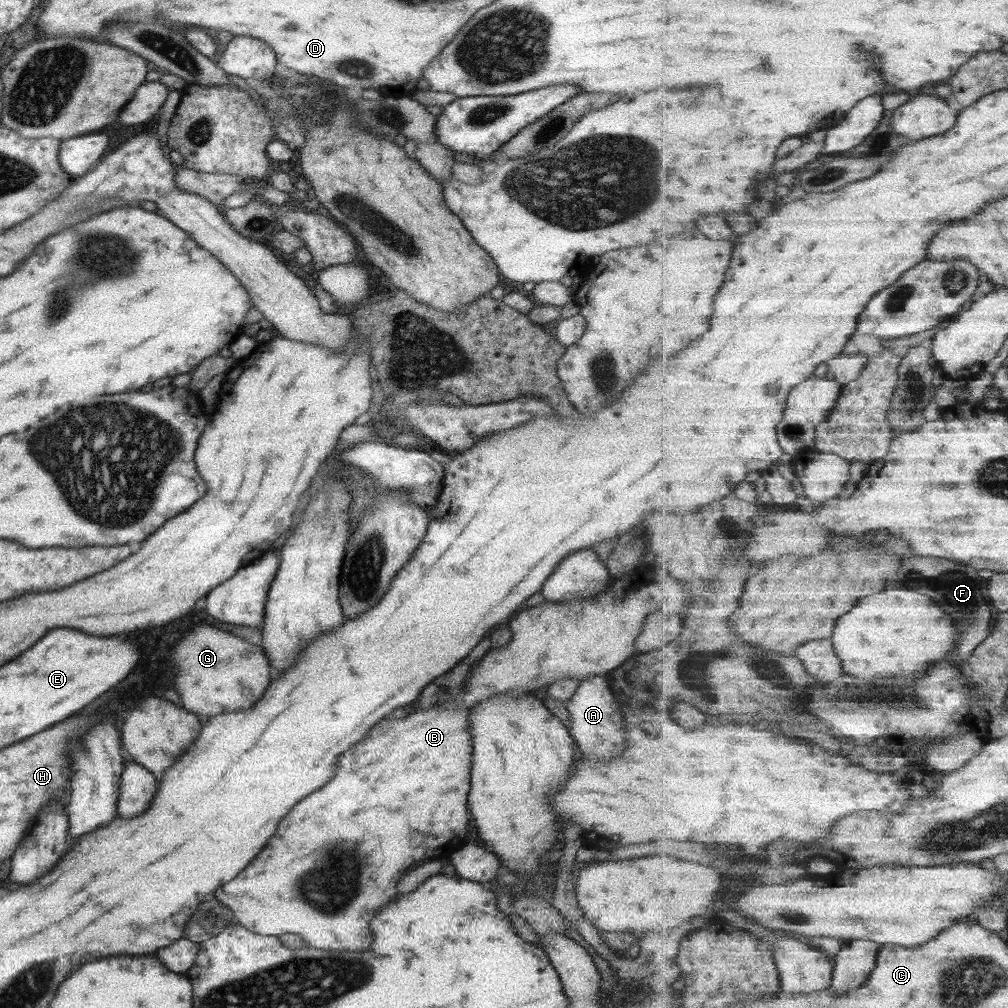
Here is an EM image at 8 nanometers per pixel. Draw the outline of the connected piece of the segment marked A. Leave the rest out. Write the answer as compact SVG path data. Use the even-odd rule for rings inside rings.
M605 676L581 681L571 699L566 700L565 706L569 718L567 730L578 754L581 756L585 754L589 760L607 764L611 758L615 758L623 750L625 746L624 716L620 703L608 689Z

